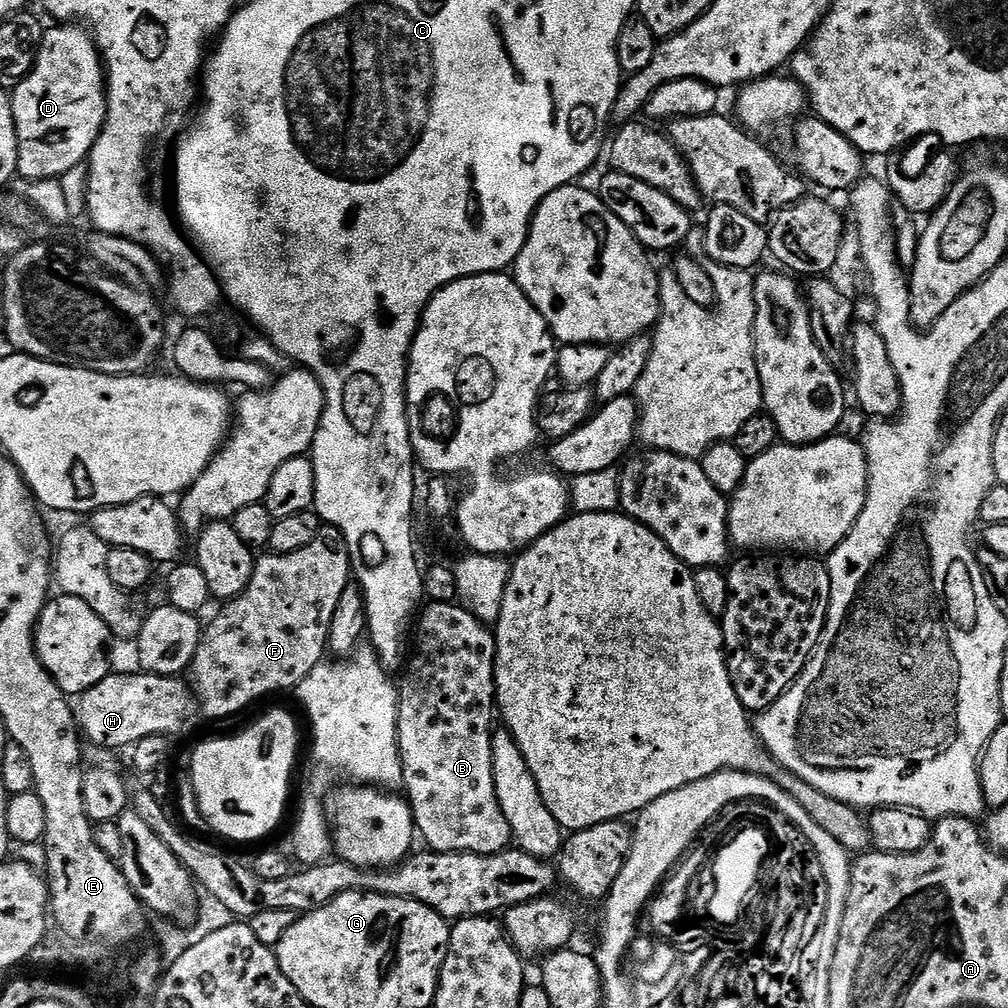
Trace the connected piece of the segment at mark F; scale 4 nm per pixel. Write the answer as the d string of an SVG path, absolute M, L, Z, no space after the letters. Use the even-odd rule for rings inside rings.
M321 527L318 538L302 550L294 550L294 554L274 552L261 555L244 593L227 601L221 607L224 609L203 629L190 669L193 680L190 691L198 705L198 712L200 708L201 714L210 719L224 720L271 692L299 689L310 670L325 659L330 621L334 618L334 610L338 610L342 590L346 590L353 576L346 538L336 528Z

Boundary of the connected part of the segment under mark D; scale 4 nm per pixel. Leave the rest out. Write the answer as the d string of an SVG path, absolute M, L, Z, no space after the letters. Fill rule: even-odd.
M72 22L52 27L56 28L49 27L44 33L44 41L40 44L40 52L31 74L10 92L18 138L16 171L21 177L24 175L28 182L64 178L67 172L74 171L79 164L81 167L87 161L100 131L104 129L104 119L108 113L106 69L89 29Z

